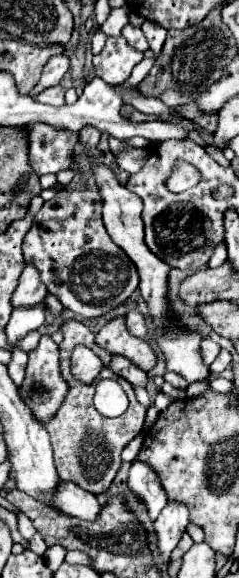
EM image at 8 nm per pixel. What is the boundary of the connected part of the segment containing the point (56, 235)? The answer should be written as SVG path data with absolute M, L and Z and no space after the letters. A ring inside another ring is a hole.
M64 189L52 201L46 201L34 217L22 249L26 263L38 269L48 293L84 319L98 319L124 305L140 281L132 259L106 233L98 191Z

